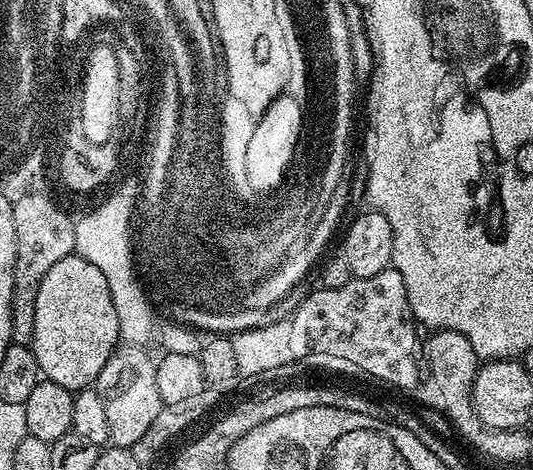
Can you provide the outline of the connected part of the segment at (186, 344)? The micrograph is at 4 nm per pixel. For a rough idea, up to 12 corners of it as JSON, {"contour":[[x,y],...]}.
{"contour":[[126,204],[75,220],[75,254],[102,269],[121,340],[197,354],[202,339],[155,311],[125,231]]}

